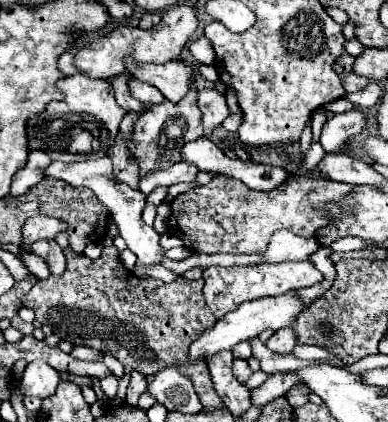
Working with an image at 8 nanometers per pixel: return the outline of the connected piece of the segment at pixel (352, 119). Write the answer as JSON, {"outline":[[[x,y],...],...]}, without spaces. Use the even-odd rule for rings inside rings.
{"outline":[[[360,110],[334,114],[322,128],[320,144],[326,152],[340,152],[348,140],[358,136],[366,126],[366,118]]]}

